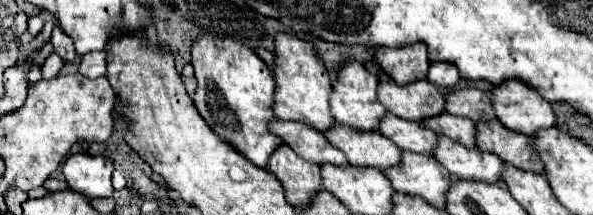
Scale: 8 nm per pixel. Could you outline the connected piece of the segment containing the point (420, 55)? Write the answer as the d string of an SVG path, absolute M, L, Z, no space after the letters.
M414 43L408 47L378 47L374 55L376 63L386 75L390 75L398 85L408 85L410 81L426 79L430 61L424 43Z

